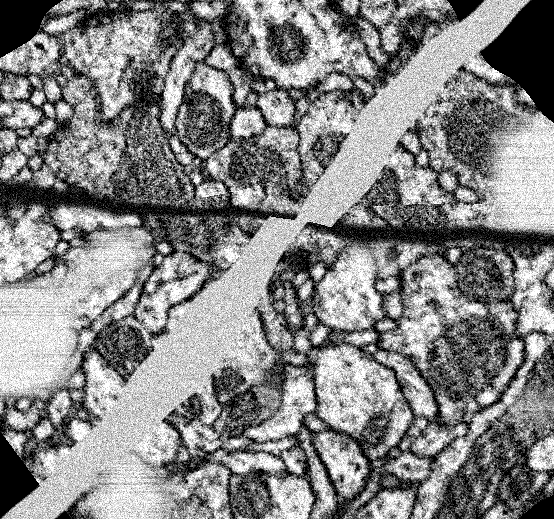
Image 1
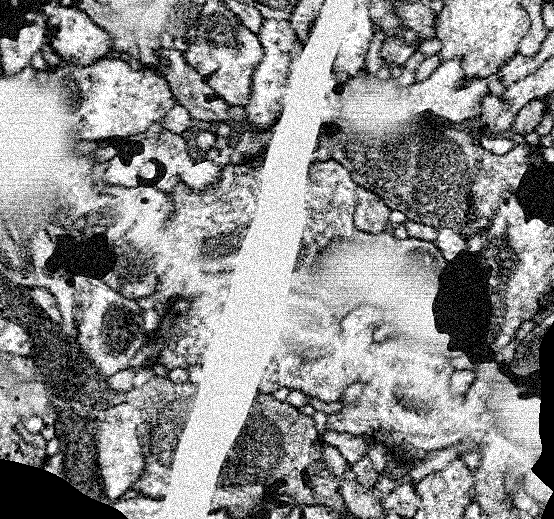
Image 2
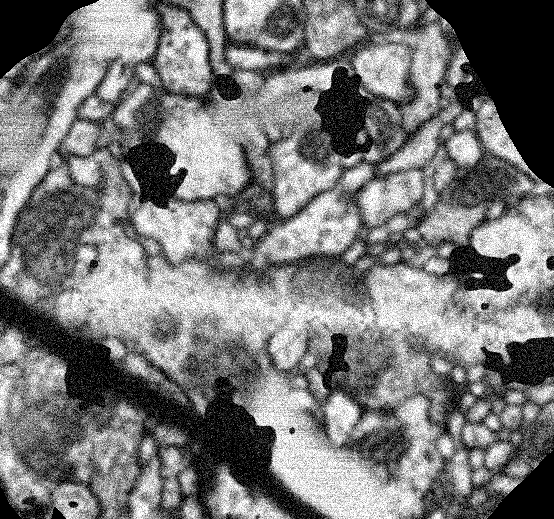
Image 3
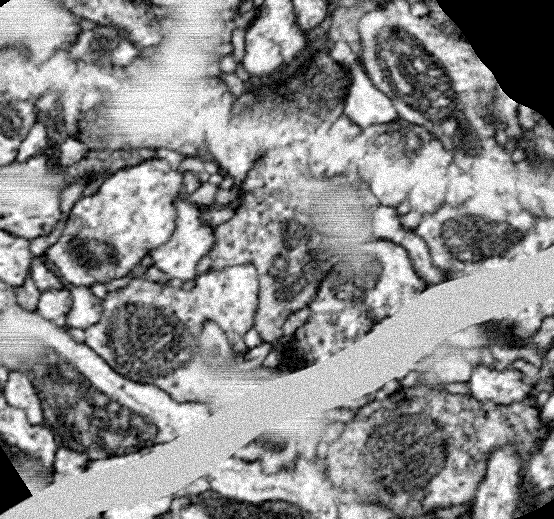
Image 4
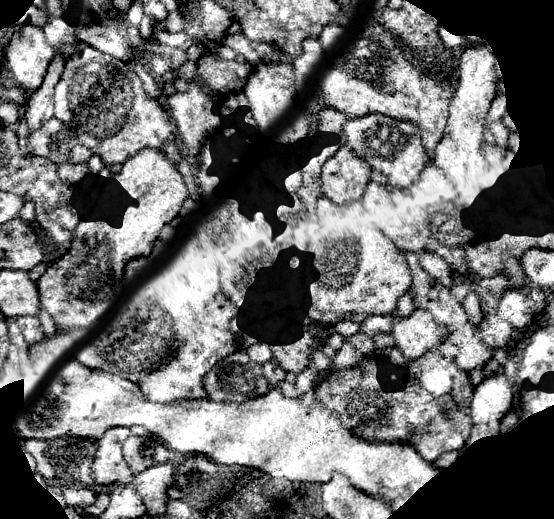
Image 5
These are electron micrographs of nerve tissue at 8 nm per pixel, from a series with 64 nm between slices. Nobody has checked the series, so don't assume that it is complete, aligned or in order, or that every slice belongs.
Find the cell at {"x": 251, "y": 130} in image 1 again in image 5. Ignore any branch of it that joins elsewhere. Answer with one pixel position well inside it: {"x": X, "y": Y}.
{"x": 343, "y": 178}

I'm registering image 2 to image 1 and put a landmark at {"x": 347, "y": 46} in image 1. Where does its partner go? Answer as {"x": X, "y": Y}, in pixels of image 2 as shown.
{"x": 358, "y": 425}

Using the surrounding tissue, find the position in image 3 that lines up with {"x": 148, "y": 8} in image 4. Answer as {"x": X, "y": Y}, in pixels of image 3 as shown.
{"x": 418, "y": 159}

